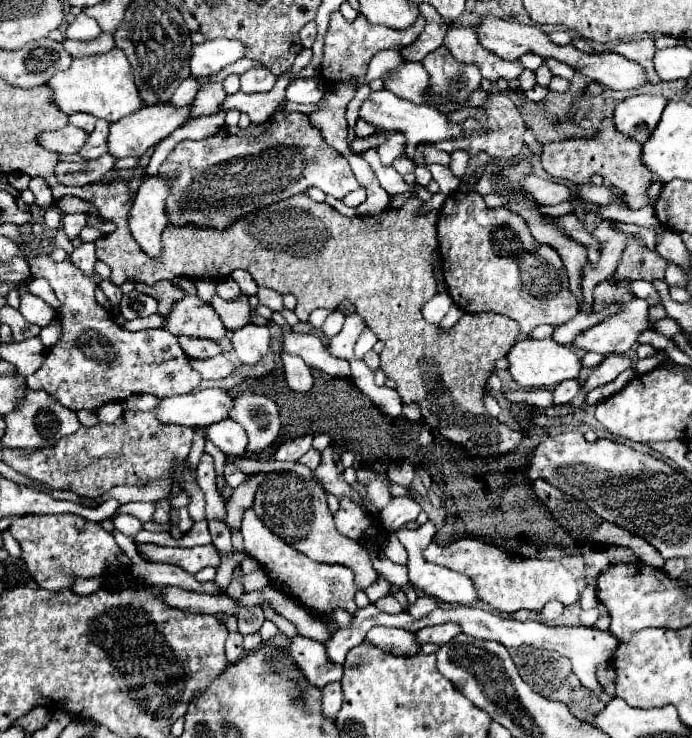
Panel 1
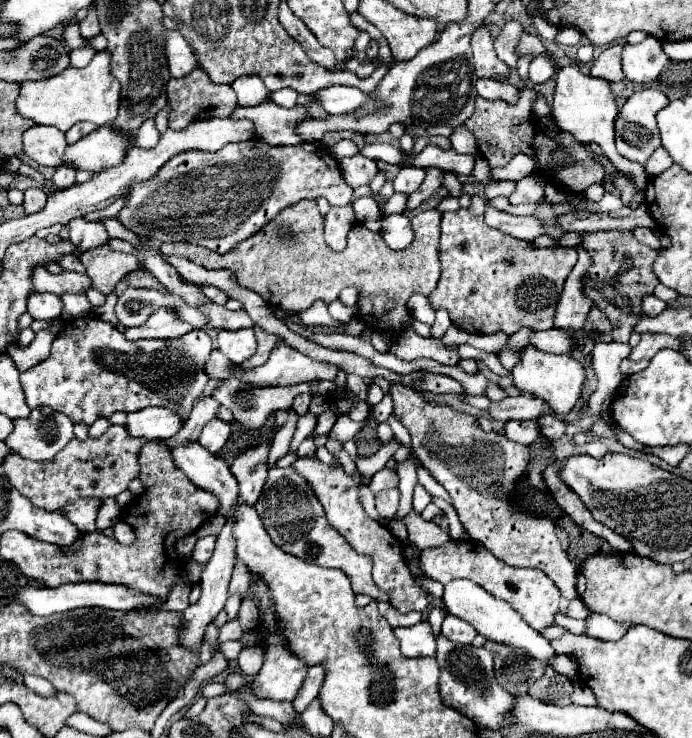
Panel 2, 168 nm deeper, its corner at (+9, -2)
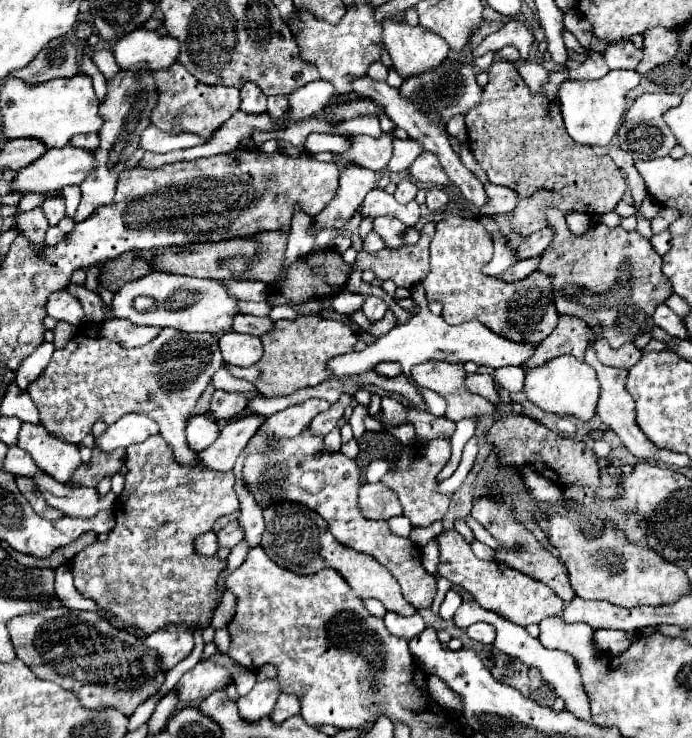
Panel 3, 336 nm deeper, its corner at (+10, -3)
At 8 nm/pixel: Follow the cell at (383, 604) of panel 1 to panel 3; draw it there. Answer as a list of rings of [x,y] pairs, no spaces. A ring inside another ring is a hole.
[[[386,613],[384,623],[386,623],[386,627],[392,635],[398,635],[406,641],[414,639],[416,635],[420,635],[426,629],[424,619],[420,617],[420,613],[414,613],[412,617],[400,617],[396,613]]]

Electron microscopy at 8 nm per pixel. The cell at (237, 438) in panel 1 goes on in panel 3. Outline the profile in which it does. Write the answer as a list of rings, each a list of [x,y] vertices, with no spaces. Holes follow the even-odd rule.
[[[192,417],[186,425],[186,443],[190,449],[202,451],[208,445],[212,445],[216,433],[220,433],[220,431],[214,421],[204,419],[204,417]]]

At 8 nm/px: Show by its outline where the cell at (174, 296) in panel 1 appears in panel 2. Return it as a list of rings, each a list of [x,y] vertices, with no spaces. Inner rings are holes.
[[[137,270],[137,272],[131,272],[131,276],[125,280],[121,280],[115,288],[117,294],[123,294],[127,288],[153,288],[153,290],[161,290],[161,282],[157,282],[147,270]]]

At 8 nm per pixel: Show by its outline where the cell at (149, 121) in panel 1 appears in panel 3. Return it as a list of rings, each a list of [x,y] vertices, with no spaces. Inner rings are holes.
[[[76,147],[48,149],[36,161],[32,161],[32,165],[26,165],[24,169],[18,171],[18,175],[14,177],[14,181],[10,185],[10,191],[18,193],[18,195],[26,195],[26,193],[44,195],[44,193],[58,191],[68,185],[80,185],[84,181],[84,177],[90,173],[92,165],[94,165],[94,153],[84,153],[82,149],[76,149]]]

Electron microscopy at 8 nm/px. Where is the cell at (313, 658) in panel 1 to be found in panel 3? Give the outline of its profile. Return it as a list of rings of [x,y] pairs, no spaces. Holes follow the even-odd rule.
[[[266,679],[258,681],[254,689],[238,699],[238,713],[244,721],[260,721],[262,717],[268,717],[276,699],[280,695],[278,679]]]

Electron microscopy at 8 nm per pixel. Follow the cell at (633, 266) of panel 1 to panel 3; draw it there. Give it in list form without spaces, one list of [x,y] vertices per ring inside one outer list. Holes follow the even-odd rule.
[[[548,207],[544,213],[554,229],[554,239],[542,253],[536,271],[552,277],[558,315],[586,321],[592,329],[592,341],[602,337],[614,349],[632,343],[642,333],[650,333],[656,307],[674,295],[670,281],[662,273],[662,257],[654,253],[650,241],[622,227],[608,229],[606,225],[592,225],[584,235],[574,237],[558,209]]]

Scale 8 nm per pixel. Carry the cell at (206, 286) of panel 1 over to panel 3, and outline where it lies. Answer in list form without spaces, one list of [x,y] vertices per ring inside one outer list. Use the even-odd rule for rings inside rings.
[[[236,315],[234,327],[236,333],[248,333],[248,335],[264,335],[274,329],[274,321],[270,317],[254,317],[254,315]]]

